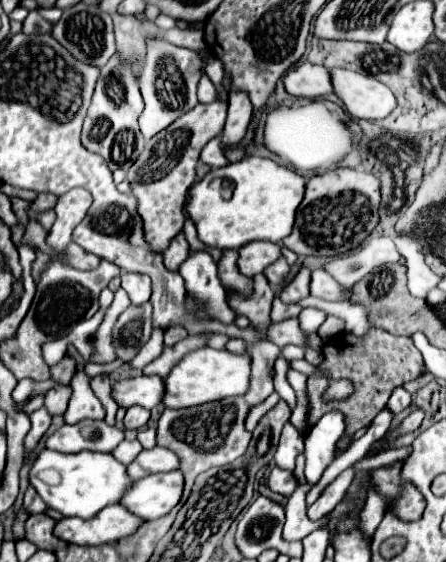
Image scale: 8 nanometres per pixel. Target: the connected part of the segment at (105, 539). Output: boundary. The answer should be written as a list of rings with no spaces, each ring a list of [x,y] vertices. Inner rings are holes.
[[[117,504],[103,508],[103,512],[95,516],[95,520],[61,518],[55,526],[55,534],[73,544],[101,546],[133,536],[139,526],[143,526],[143,518],[127,512],[125,506]]]

